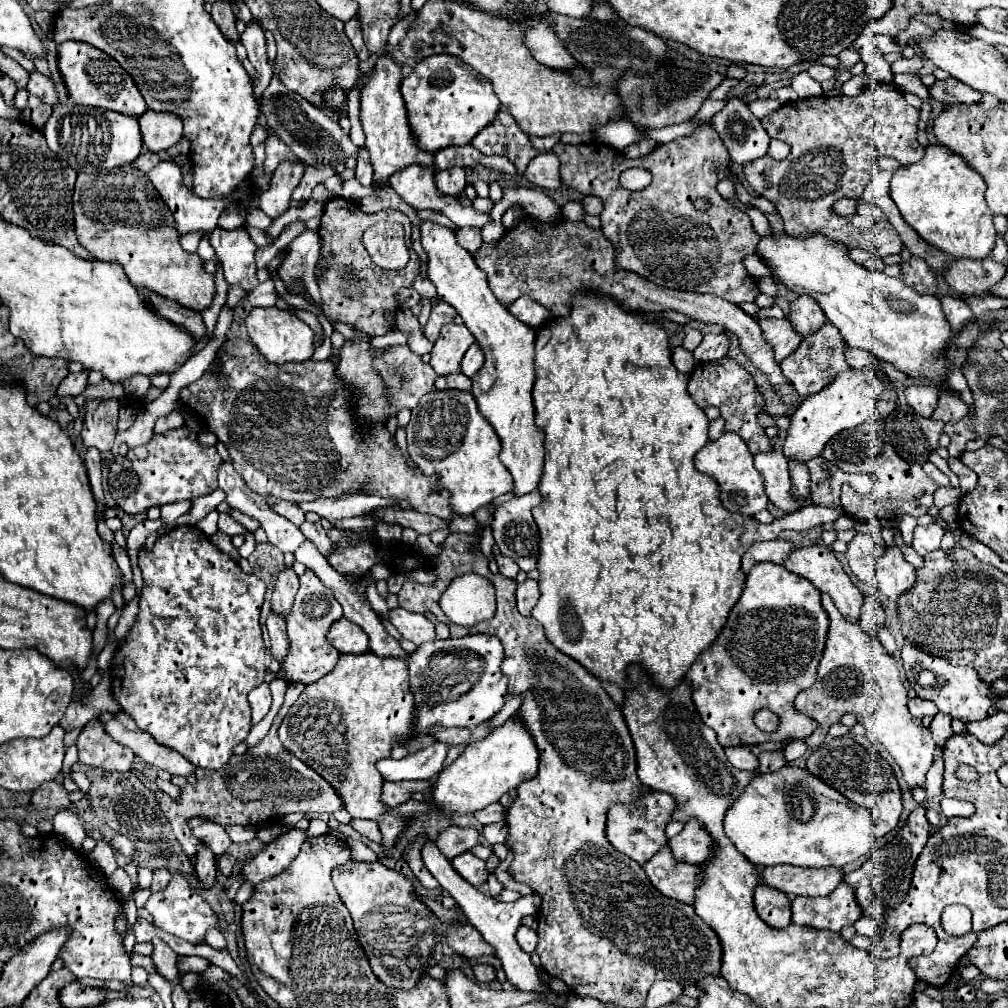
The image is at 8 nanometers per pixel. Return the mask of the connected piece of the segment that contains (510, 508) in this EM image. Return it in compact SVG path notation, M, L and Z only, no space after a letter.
M532 491L520 497L512 497L510 501L502 503L496 507L494 511L494 521L492 521L492 529L494 529L494 541L500 549L502 555L510 557L522 571L532 571L536 569L536 561L538 561L538 527L532 519L532 507L540 505L540 493Z

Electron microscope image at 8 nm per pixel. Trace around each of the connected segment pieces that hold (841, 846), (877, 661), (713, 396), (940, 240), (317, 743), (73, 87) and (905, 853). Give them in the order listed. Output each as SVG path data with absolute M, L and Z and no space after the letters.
M782 767L776 773L766 773L756 777L744 793L734 801L724 819L724 833L734 843L734 847L756 867L774 867L774 865L796 865L796 867L836 867L842 869L846 863L854 863L864 857L874 843L872 837L874 817L868 809L856 807L854 803L828 787L818 777L810 775L806 769Z
M826 593L822 595L822 605L830 617L830 629L818 667L818 681L796 697L796 709L816 719L820 727L804 740L808 741L810 747L818 747L824 741L830 725L838 723L844 713L854 713L856 719L864 723L868 741L882 743L892 759L900 765L908 789L922 787L924 775L932 765L932 753L936 745L932 741L930 729L908 711L908 693L900 681L894 657L886 653L876 637L866 635L858 623L854 625L844 619Z
M722 357L716 361L698 363L690 375L688 393L700 409L704 409L708 405L718 407L724 421L726 421L726 431L738 433L744 439L744 443L748 445L752 455L772 451L772 445L770 445L764 429L756 421L756 415L764 407L764 397L760 395L752 375L744 367L740 367L732 357Z
M928 145L924 151L918 163L900 167L890 181L890 197L898 205L904 221L918 231L924 241L954 257L988 257L994 249L996 229L984 201L984 179L970 169L964 157L944 145Z
M368 651L362 655L340 655L340 661L332 669L332 673L324 675L320 681L310 683L298 697L298 701L290 707L288 715L282 719L282 725L278 729L278 737L282 745L298 757L302 763L312 767L316 773L320 773L344 799L344 809L352 817L362 819L374 819L380 825L380 831L384 835L384 849L390 849L390 845L396 841L396 837L404 831L404 819L402 817L390 817L384 815L388 807L380 803L380 789L382 789L382 777L374 763L378 759L390 757L390 749L410 739L410 731L414 727L416 709L414 699L408 685L408 667L400 659L384 659L376 657L376 653Z
M68 41L58 45L58 71L66 85L68 97L78 105L112 109L112 111L120 111L134 117L140 117L148 109L132 77L110 55L106 55L100 49L94 49L88 43Z
M916 807L910 813L910 817L908 817L906 825L902 827L902 831L890 841L888 847L874 849L870 859L864 865L860 865L852 873L844 873L842 883L850 885L854 889L856 903L862 907L862 911L866 911L872 903L878 903L886 911L890 911L890 909L896 909L896 905L900 905L900 901L904 901L904 897L908 895L908 889L910 889L914 863L916 863L918 855L922 853L928 837L930 837L930 823L926 819L926 809Z

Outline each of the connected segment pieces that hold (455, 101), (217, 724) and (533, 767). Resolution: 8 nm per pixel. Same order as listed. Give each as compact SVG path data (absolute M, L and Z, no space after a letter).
M432 55L418 61L400 85L408 125L420 149L436 153L450 145L468 145L498 113L500 101L490 83L452 55Z
M190 525L176 527L174 531L168 531L166 535L158 537L150 551L138 553L138 563L140 563L140 569L142 569L142 575L144 575L144 589L142 589L142 597L140 597L140 613L136 617L134 627L128 631L126 641L114 653L112 667L110 667L112 695L120 703L120 707L136 721L136 725L142 731L150 733L160 745L166 745L166 747L178 751L196 767L220 769L222 765L228 763L228 759L232 757L232 749L238 743L244 741L244 737L248 735L248 731L252 727L248 693L264 681L264 673L266 673L266 649L264 649L262 631L260 631L260 625L258 625L260 607L262 607L262 601L264 601L264 595L266 595L266 583L262 579L258 579L256 575L246 575L230 555L216 549L204 533L200 533L198 529L194 529Z
M510 719L500 729L486 735L482 741L466 747L464 753L436 777L432 785L432 801L440 813L448 817L476 813L486 805L500 801L504 793L516 789L522 781L532 779L538 771L538 757L540 753L536 743L524 729L522 721Z

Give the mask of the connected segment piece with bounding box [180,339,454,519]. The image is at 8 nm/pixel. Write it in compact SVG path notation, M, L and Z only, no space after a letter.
M226 339L224 345L218 349L216 353L216 361L206 369L206 373L182 387L180 391L180 401L186 409L190 409L200 421L202 425L212 431L220 443L226 445L230 457L232 457L232 465L234 469L240 473L240 477L244 479L244 483L258 495L262 497L278 497L278 499L284 499L284 501L316 501L320 497L342 497L342 495L378 495L378 497L388 497L388 499L394 499L394 501L408 501L410 503L410 509L414 511L420 511L420 513L430 513L430 515L436 515L440 519L450 519L454 513L452 513L452 505L448 501L448 491L444 487L440 487L438 483L438 477L436 475L430 475L426 477L420 469L412 469L408 467L402 451L398 449L398 445L394 443L390 431L386 429L386 423L384 425L372 425L372 429L368 429L368 435L364 435L362 431L364 429L356 429L356 417L352 417L352 399L348 399L348 391L344 389L344 385L340 385L340 381L336 381L336 369L334 369L334 363L330 359L324 359L324 361L302 361L302 363L288 363L288 365L272 365L270 361L266 361L258 349L250 343L250 341L244 341L244 339Z

